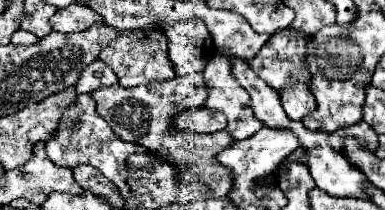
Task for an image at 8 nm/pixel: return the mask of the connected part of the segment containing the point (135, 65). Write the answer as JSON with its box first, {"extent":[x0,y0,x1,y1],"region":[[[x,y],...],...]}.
{"extent":[99,30,175,86],"region":[[[131,30],[131,32],[121,32],[113,44],[101,50],[99,60],[103,60],[119,78],[121,86],[141,86],[153,80],[171,80],[175,78],[173,64],[167,56],[167,38],[161,30]]]}

